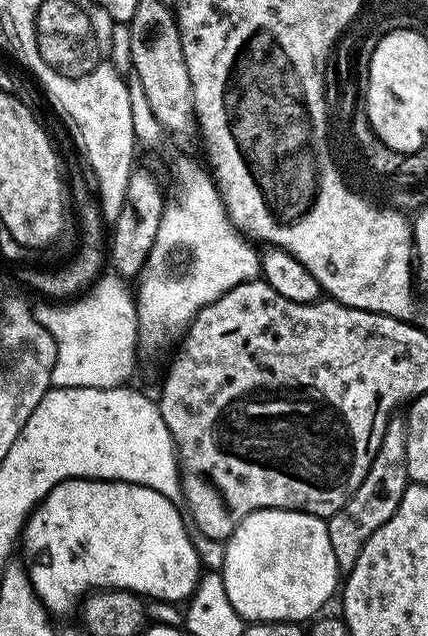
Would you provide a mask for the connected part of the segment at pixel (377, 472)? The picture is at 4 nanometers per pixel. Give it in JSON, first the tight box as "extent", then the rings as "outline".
{"extent":[327,415,410,571],"outline":[[[393,415],[388,421],[386,435],[382,435],[382,447],[378,447],[378,455],[374,455],[374,463],[370,463],[370,471],[366,471],[366,479],[354,491],[350,500],[339,509],[334,516],[327,518],[328,530],[330,531],[330,548],[334,550],[334,559],[338,561],[338,567],[347,571],[358,563],[358,555],[362,555],[362,547],[394,511],[398,511],[398,503],[402,503],[402,495],[407,491],[410,484],[408,479],[408,460],[406,459],[406,443],[408,442],[408,427],[405,418],[400,415]]]}

